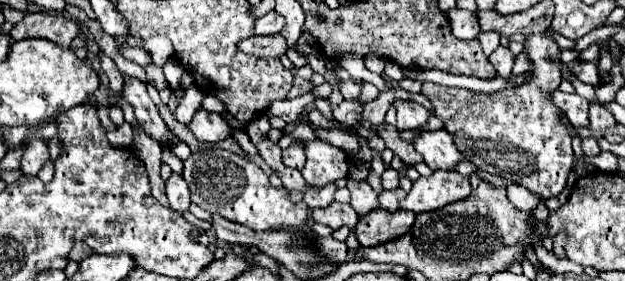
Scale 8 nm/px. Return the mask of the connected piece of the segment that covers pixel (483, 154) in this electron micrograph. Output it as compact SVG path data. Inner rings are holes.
M547 28L543 34L529 34L525 54L531 62L529 78L515 88L497 92L473 92L467 88L447 88L425 82L421 94L433 104L433 114L443 120L443 130L453 136L457 150L485 172L493 172L509 182L521 184L543 200L559 194L573 166L571 140L575 128L563 124L563 112L551 102L551 94L559 88L561 58L559 46Z

